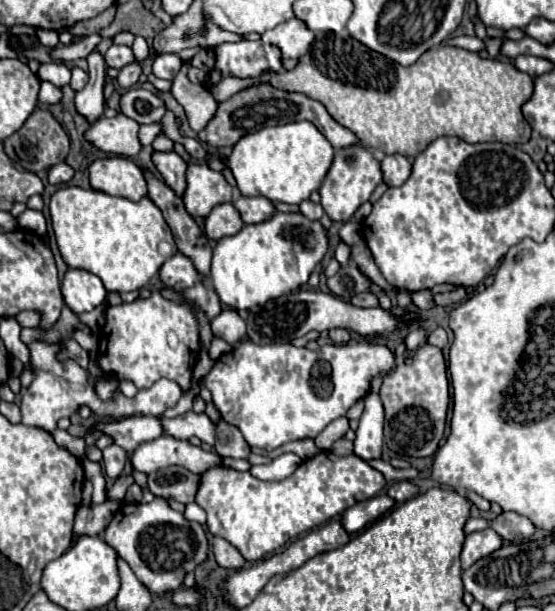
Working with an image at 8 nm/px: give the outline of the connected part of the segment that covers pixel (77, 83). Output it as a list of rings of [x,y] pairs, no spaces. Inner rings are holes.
[[[73,69],[73,77],[71,77],[71,89],[73,91],[81,91],[85,85],[87,85],[87,81],[89,81],[89,75],[85,73],[85,71],[81,71],[81,69]]]

